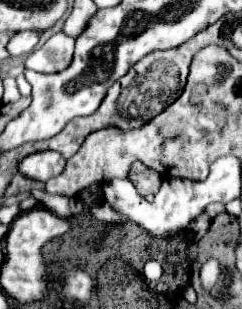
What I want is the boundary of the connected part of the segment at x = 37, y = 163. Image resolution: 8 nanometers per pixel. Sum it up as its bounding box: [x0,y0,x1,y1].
[19,151,67,181]

